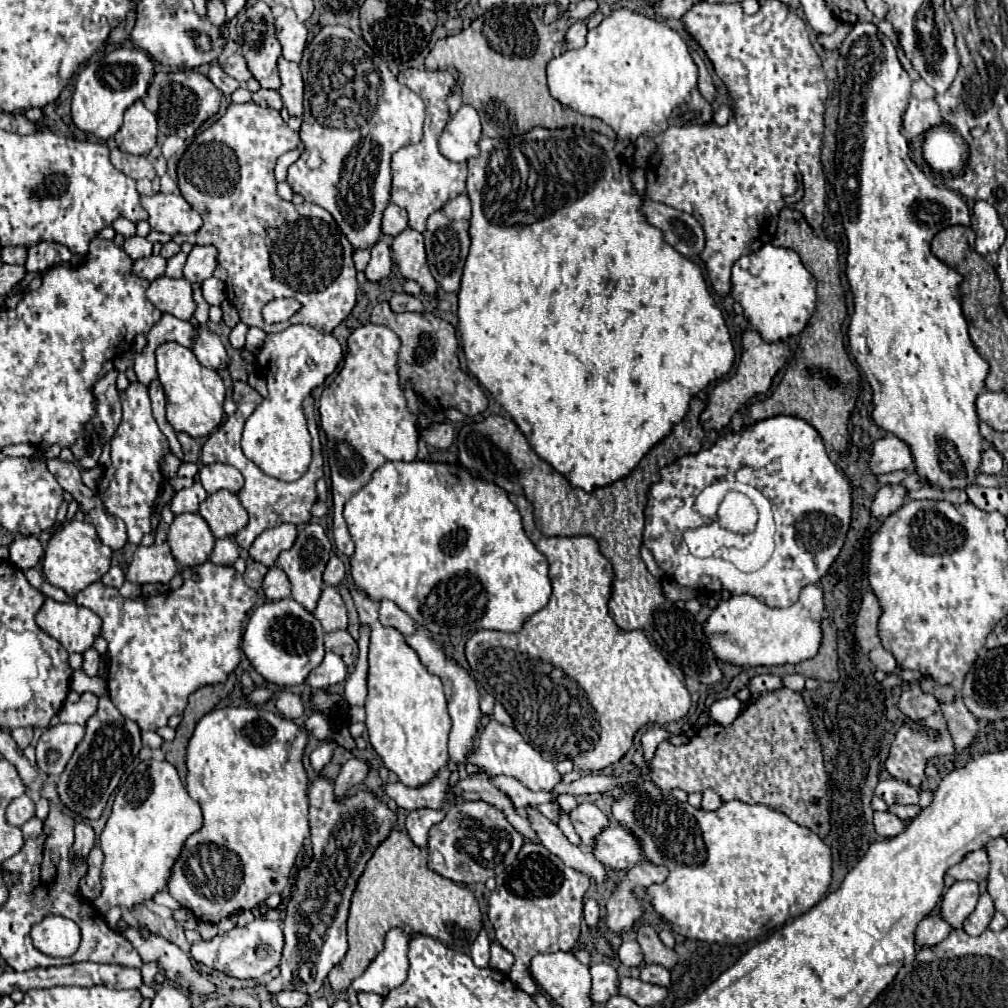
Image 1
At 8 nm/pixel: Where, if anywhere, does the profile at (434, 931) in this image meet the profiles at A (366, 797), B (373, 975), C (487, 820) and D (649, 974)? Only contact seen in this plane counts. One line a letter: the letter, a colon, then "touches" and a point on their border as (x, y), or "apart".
A: touches (352, 898)
B: touches (379, 952)
C: touches (440, 874)
D: apart

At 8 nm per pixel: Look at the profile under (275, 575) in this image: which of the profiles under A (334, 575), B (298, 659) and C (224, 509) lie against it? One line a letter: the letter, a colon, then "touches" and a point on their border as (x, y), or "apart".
A: apart
B: touches (278, 600)
C: apart

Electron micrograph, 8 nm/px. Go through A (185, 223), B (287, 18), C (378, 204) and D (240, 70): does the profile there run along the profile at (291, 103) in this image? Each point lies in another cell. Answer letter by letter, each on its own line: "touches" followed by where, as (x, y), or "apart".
A: apart
B: touches (289, 60)
C: touches (303, 90)
D: apart

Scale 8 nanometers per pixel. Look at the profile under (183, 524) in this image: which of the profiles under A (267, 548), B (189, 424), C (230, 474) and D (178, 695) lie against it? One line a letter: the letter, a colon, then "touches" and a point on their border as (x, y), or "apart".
A: apart
B: apart
C: apart
D: touches (196, 565)

